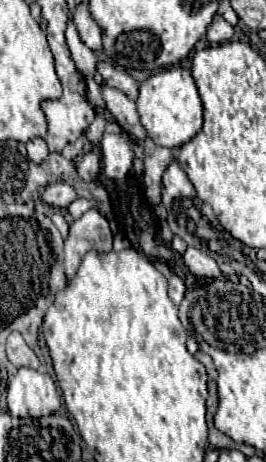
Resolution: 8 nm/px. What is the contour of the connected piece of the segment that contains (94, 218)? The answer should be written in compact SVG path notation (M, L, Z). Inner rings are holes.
M89 210L81 218L73 220L69 226L69 236L65 238L63 244L67 278L73 278L83 256L89 250L109 252L111 244L113 244L113 236L109 230L109 222L105 216L99 214L99 210Z

